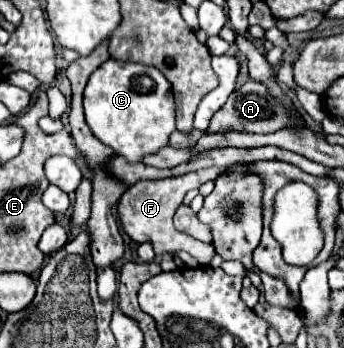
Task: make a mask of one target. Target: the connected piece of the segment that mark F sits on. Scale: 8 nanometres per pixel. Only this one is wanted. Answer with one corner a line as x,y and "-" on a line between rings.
206,168
206,170
198,170
198,172
188,172
176,178
164,178
164,180
140,180
136,184
132,184
120,198
118,202
118,218
122,222
124,232
138,244
142,242
150,242
156,250
158,256
166,254
166,252
176,252
176,250
184,250
190,256
194,256
198,260
198,264
210,264
210,260
214,258
216,250
212,244
204,244
188,234
182,234
174,228
172,218
174,212
178,210
178,206
182,204
182,198
186,196
188,190
200,188
200,184
208,182
208,180
216,180
220,174
224,174
226,170
222,168

